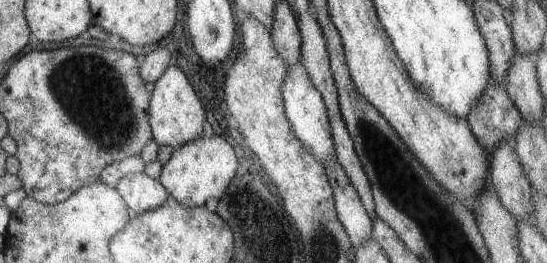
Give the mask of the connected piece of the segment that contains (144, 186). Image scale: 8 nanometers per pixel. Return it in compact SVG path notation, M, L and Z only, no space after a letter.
M127 174L119 180L116 189L133 217L161 206L170 195L159 179L146 174Z

